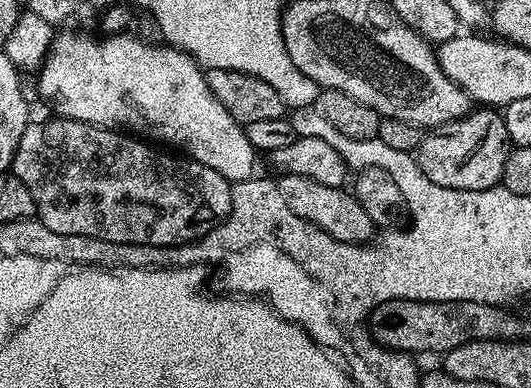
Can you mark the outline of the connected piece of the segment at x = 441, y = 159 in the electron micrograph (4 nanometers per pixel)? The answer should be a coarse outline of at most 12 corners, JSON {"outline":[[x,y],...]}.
{"outline":[[472,109],[431,128],[414,154],[434,185],[503,180],[503,114]]}

